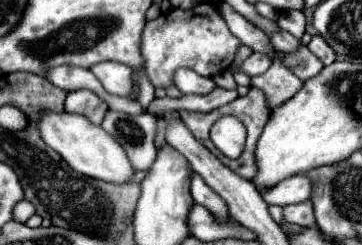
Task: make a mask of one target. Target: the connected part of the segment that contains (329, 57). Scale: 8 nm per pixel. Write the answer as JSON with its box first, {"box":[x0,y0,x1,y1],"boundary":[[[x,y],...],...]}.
{"box":[308,36,336,64],"boundary":[[[314,36],[312,40],[310,40],[310,44],[308,44],[308,48],[322,60],[322,64],[332,64],[334,60],[336,60],[336,54],[334,54],[334,50],[324,42],[324,38],[322,36]]]}

